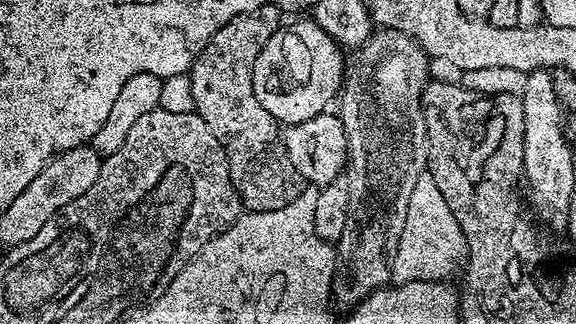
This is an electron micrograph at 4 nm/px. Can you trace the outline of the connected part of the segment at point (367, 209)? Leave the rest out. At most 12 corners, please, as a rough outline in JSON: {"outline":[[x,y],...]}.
{"outline":[[370,33],[339,95],[347,225],[331,294],[390,281],[427,170],[417,39]]}

